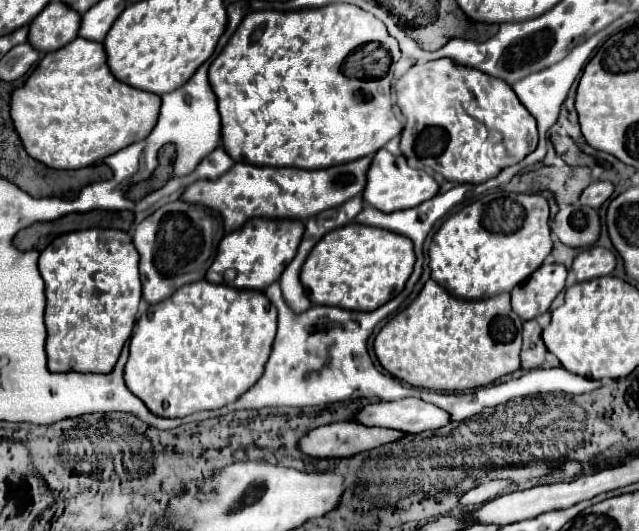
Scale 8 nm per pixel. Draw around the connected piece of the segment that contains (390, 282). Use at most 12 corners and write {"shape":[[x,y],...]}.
{"shape":[[351,222],[301,268],[313,304],[375,310],[413,272],[407,236]]}

